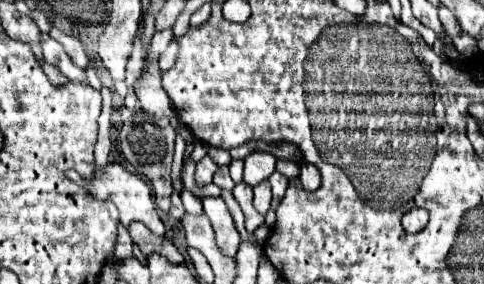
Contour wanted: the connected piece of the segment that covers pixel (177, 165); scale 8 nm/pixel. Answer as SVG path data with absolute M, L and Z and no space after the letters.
M181 136L175 138L175 158L173 158L173 186L181 192L181 180L179 180L179 172L181 172L181 162L183 162L183 154L185 154L185 140Z

